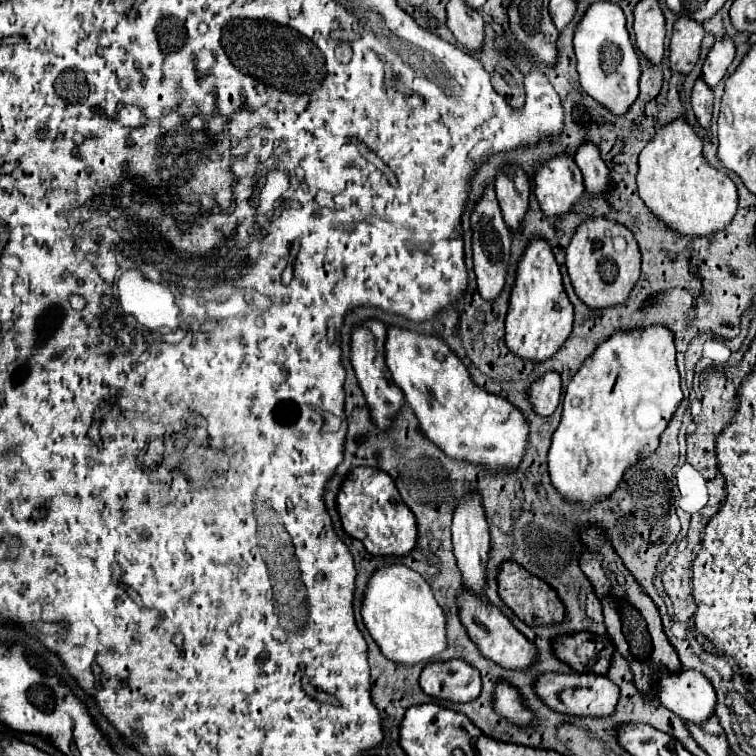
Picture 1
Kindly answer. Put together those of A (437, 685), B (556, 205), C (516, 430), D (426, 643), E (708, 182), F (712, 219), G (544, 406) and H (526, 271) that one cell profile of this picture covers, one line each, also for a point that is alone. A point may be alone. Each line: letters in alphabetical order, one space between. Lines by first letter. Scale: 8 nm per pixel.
A
B
C
D
E F
G
H

